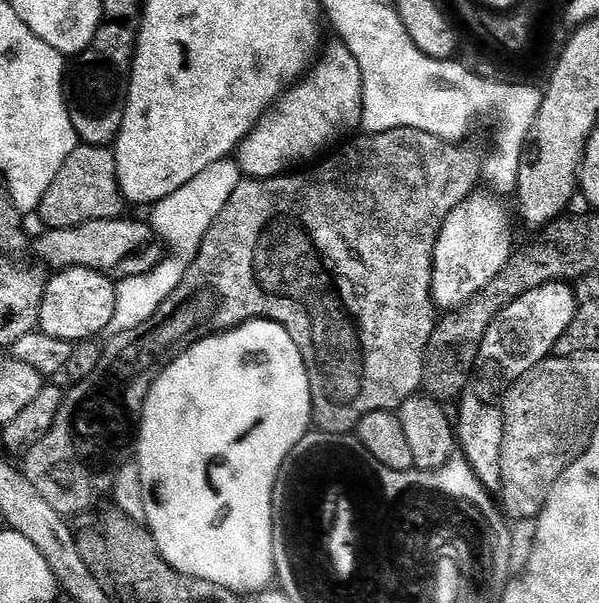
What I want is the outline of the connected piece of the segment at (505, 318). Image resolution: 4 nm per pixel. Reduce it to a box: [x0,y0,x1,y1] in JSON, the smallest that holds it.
[458,281,578,491]

